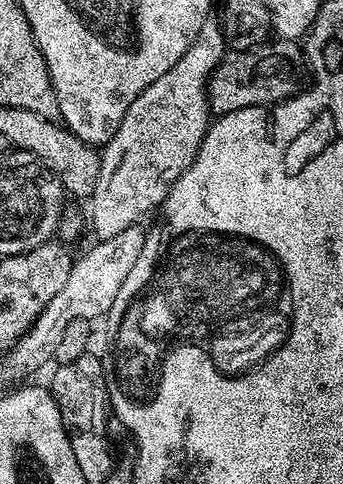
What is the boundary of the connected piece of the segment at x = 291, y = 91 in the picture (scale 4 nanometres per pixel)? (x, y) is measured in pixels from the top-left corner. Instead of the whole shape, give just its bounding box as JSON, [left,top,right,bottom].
[209,49,299,116]

